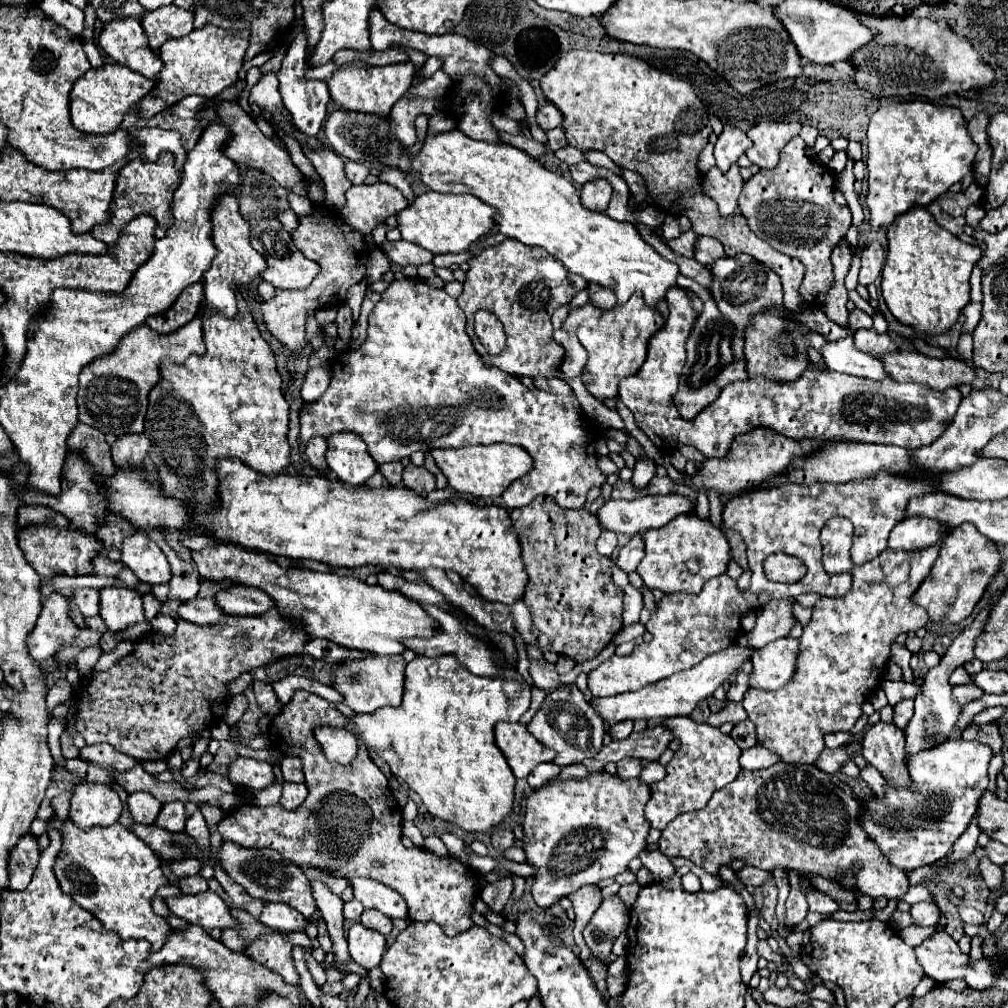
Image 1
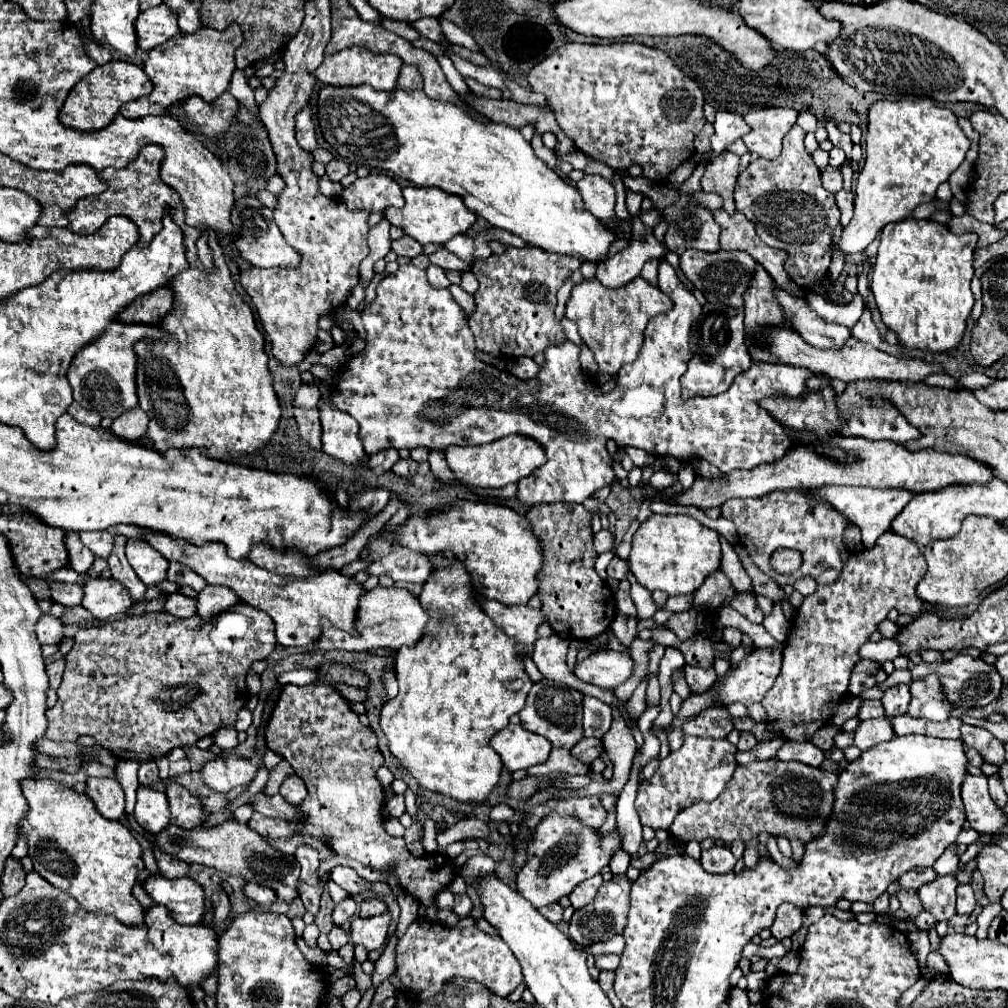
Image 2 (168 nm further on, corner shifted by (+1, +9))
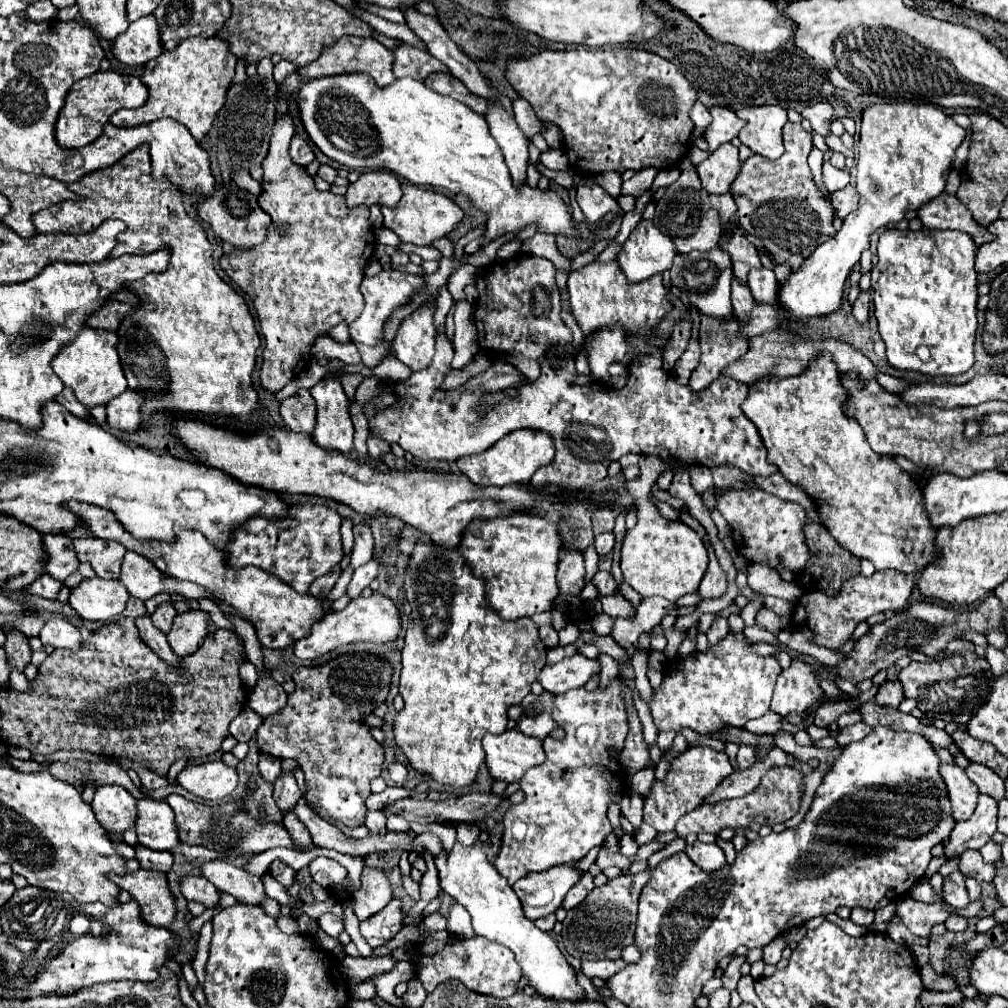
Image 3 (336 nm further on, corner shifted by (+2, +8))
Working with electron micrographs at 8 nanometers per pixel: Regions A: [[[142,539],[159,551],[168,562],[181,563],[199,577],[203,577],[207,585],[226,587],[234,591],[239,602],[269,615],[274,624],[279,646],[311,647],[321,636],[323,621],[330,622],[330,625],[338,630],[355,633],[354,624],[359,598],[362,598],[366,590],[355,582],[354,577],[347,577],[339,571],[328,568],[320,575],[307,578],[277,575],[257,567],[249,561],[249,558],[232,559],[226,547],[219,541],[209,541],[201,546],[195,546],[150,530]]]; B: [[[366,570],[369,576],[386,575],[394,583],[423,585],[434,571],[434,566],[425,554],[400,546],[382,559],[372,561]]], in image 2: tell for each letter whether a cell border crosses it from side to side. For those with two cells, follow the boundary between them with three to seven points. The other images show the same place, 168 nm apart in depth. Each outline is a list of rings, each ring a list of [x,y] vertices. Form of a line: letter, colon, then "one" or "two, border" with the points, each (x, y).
A: one
B: one

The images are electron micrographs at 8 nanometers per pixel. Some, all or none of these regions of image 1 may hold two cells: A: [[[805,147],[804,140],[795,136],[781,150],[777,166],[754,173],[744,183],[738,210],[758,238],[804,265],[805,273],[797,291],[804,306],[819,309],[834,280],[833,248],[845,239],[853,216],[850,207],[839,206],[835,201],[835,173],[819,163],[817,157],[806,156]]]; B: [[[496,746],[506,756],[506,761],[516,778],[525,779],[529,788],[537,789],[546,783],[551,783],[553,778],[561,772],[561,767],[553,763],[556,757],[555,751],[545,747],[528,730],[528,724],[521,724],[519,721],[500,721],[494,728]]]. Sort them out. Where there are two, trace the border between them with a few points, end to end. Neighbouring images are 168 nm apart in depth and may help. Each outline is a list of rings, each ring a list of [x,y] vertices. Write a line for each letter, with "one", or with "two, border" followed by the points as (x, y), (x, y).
A: one
B: two, border (552, 762), (543, 761), (526, 779)

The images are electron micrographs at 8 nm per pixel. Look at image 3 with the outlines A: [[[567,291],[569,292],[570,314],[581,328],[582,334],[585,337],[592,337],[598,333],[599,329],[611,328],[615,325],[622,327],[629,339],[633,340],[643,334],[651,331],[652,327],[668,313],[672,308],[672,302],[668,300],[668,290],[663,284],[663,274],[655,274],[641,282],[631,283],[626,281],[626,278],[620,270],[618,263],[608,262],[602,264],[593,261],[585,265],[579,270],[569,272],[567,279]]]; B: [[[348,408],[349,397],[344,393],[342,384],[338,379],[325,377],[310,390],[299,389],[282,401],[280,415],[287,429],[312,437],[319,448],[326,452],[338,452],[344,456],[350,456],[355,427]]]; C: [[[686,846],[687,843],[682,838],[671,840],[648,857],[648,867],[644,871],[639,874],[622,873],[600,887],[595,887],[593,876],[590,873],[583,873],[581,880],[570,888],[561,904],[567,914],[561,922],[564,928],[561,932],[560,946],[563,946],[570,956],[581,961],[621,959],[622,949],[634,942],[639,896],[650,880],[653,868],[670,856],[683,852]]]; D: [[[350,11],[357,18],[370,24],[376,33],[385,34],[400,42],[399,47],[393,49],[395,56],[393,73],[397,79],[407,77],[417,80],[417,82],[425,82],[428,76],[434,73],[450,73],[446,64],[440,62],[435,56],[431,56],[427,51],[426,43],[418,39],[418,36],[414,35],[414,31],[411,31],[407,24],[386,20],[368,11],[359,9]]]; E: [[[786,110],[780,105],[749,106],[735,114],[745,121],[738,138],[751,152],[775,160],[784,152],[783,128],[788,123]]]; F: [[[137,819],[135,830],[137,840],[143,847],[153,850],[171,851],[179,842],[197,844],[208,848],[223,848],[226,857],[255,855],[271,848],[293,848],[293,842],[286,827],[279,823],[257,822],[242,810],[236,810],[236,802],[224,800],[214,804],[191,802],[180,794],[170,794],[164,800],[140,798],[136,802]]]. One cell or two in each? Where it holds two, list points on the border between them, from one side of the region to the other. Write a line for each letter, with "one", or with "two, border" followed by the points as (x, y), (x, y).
A: one
B: two, border (309, 390), (316, 410), (312, 436)
C: two, border (595, 887), (578, 905), (566, 910)
D: two, border (400, 43), (405, 42), (426, 51)
E: one
F: two, border (164, 801), (174, 813), (179, 841)

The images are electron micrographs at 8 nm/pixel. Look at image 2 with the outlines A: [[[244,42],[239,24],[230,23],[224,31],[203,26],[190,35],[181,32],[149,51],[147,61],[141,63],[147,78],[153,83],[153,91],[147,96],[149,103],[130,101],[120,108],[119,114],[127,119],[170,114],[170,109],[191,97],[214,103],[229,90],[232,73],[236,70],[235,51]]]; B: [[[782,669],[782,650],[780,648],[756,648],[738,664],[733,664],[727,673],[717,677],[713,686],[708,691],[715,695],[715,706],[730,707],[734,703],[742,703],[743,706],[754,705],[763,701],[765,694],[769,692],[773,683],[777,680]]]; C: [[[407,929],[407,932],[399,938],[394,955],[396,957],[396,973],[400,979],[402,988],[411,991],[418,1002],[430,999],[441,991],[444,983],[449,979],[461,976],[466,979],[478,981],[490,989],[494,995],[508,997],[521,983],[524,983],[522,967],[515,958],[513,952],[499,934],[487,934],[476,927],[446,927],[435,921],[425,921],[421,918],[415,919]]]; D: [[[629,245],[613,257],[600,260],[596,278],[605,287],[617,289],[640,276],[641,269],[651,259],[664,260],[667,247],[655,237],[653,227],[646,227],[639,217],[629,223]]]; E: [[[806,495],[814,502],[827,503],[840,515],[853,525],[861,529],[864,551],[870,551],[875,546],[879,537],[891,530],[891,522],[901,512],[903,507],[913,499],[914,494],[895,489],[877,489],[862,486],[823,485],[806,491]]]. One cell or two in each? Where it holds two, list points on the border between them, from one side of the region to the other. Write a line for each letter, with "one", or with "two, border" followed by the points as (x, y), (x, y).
A: one
B: one
C: one
D: one
E: one

